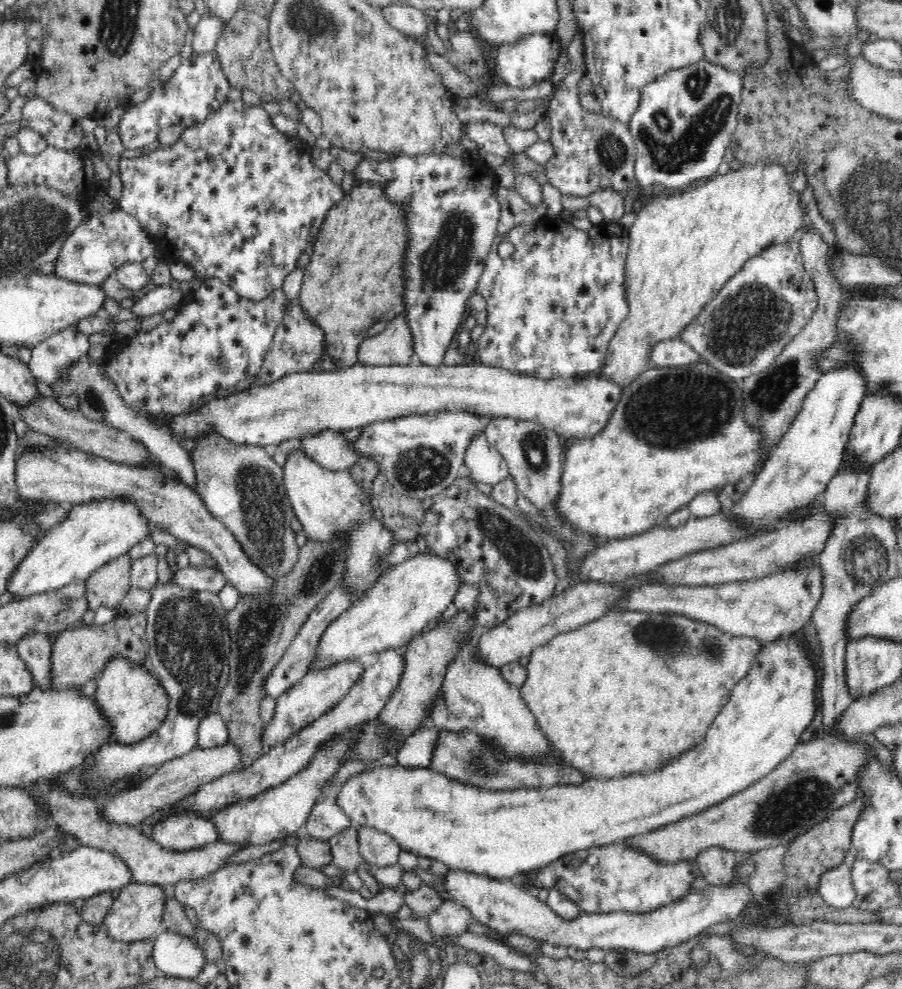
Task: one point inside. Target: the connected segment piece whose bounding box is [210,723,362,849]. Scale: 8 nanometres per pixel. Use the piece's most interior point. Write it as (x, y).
(278, 813)

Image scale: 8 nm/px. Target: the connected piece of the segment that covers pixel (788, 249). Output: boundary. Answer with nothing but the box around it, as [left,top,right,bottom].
[678,236,816,381]

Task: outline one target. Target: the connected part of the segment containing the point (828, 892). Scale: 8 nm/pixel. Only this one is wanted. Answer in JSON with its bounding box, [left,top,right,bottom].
[817,862,856,909]

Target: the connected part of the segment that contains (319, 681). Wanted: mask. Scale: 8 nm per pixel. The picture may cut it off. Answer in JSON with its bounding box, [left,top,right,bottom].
[261,661,364,750]

